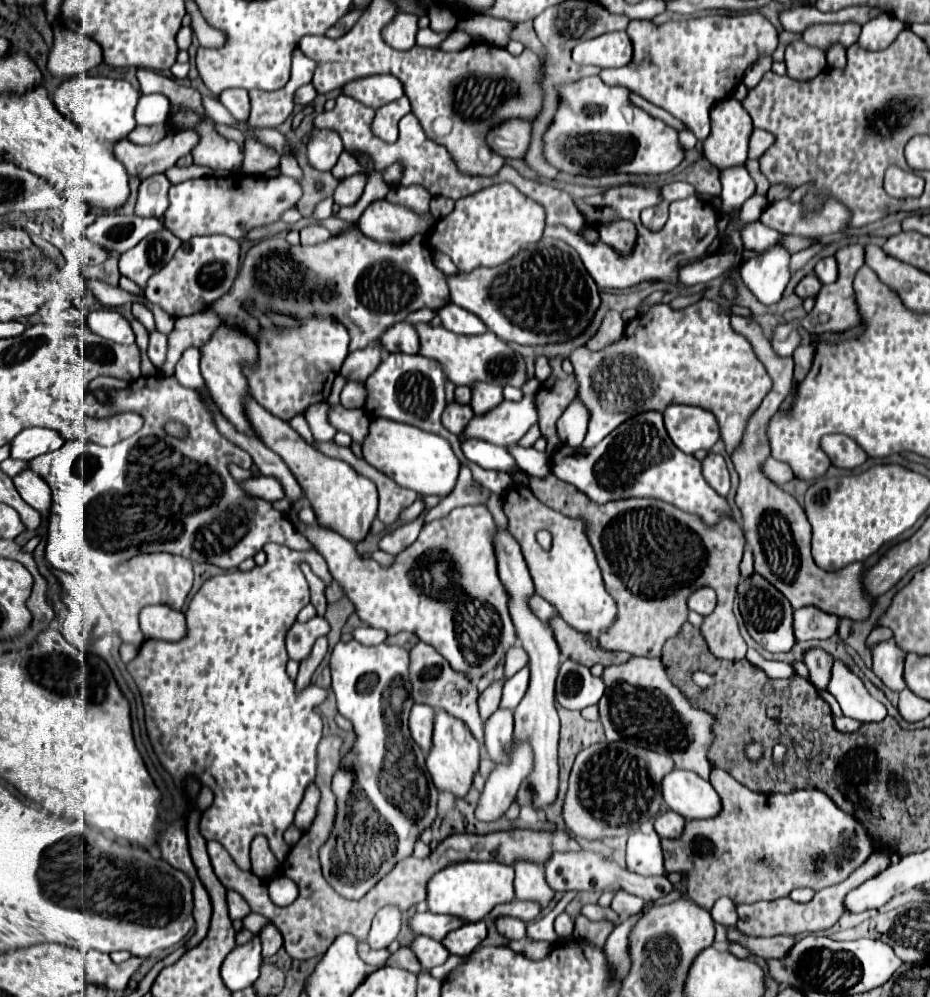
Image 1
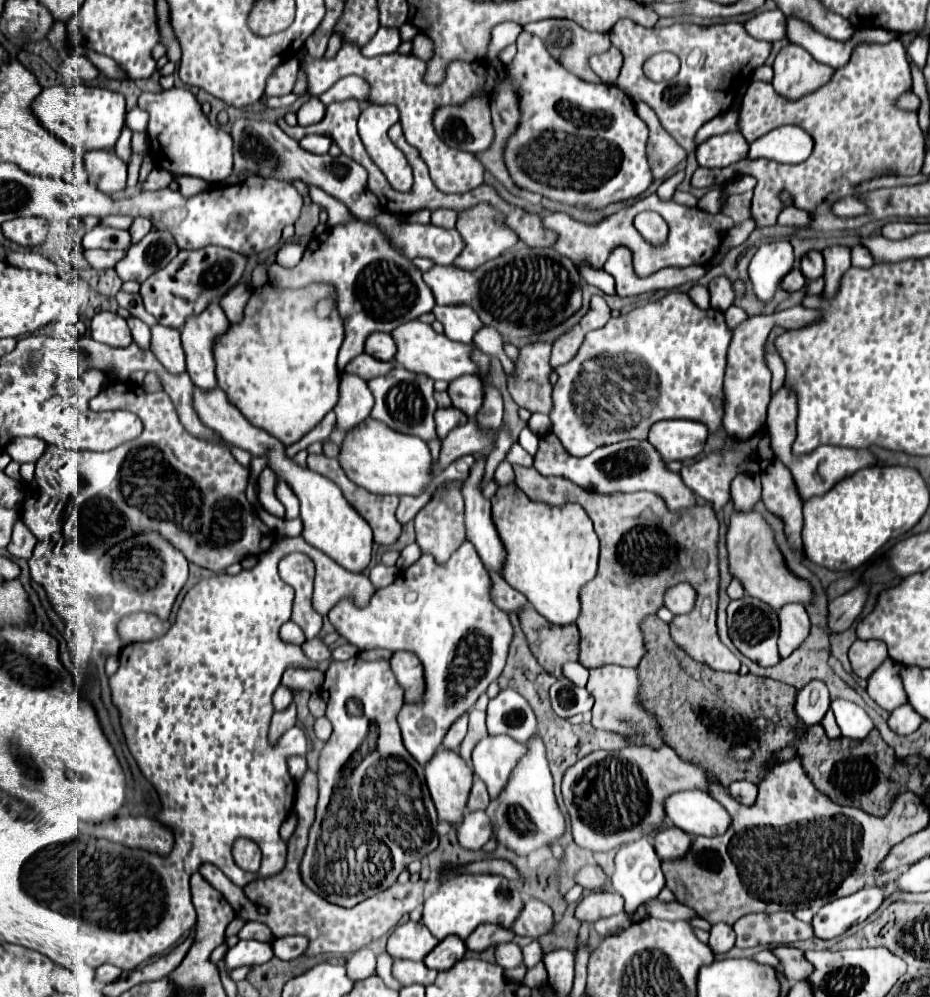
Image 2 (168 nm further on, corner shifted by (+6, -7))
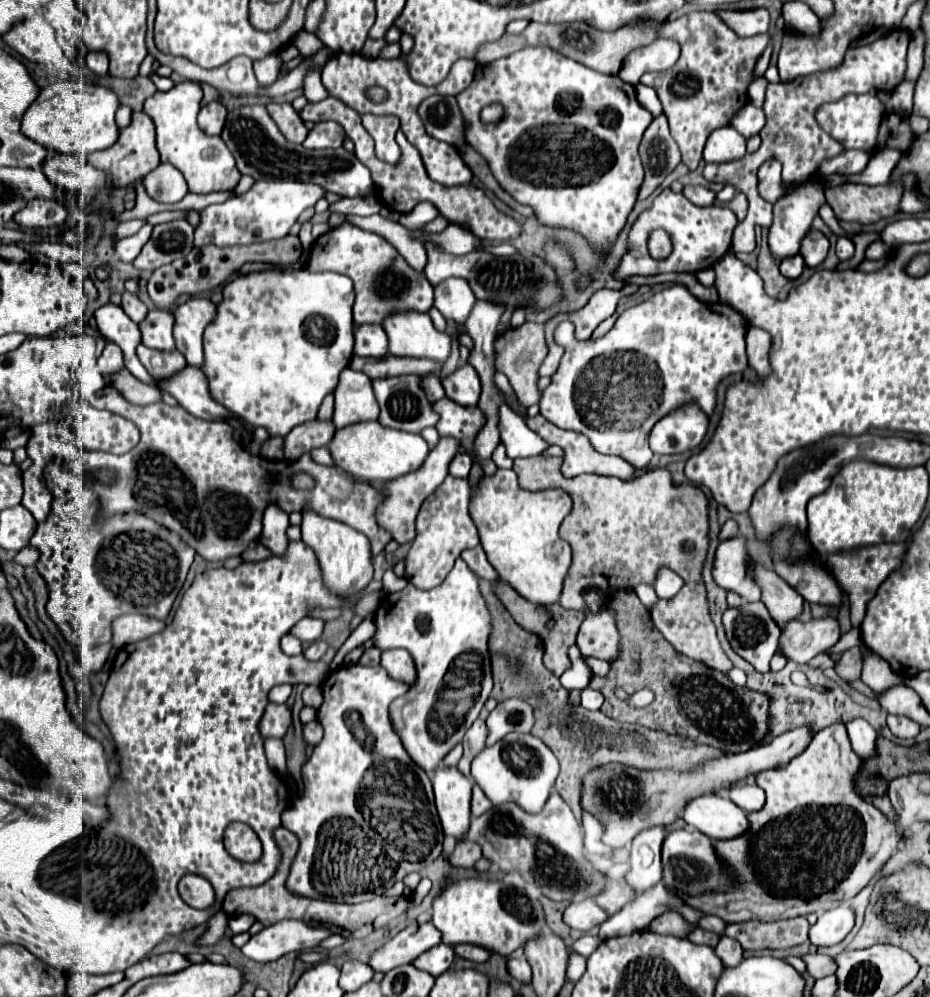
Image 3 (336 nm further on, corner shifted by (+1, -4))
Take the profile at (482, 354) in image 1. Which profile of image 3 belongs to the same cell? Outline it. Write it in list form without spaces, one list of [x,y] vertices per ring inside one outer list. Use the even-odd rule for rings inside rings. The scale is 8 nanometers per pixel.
[[[395,314],[387,318],[383,330],[389,338],[389,354],[427,358],[445,364],[451,354],[451,336],[439,332],[429,314]]]

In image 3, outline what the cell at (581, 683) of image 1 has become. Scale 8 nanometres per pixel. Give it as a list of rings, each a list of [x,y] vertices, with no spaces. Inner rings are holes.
[[[585,688],[581,690],[581,706],[587,708],[587,710],[599,710],[603,704],[603,696],[593,690],[593,688]]]

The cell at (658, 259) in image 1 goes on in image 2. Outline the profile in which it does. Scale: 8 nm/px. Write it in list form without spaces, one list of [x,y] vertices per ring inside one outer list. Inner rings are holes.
[[[652,193],[650,197],[642,197],[632,207],[624,209],[624,229],[620,229],[620,221],[616,221],[616,231],[624,231],[624,247],[630,247],[630,249],[634,247],[632,251],[634,251],[634,271],[636,271],[636,275],[648,277],[648,275],[652,275],[652,273],[656,273],[664,267],[690,267],[690,265],[706,267],[706,265],[710,265],[710,261],[718,253],[722,237],[726,235],[726,231],[732,225],[734,225],[732,219],[726,217],[724,213],[710,215],[710,213],[698,209],[698,207],[684,207],[684,205],[674,203],[674,201],[662,201],[656,193]],[[640,211],[656,211],[662,217],[666,217],[666,223],[670,227],[670,235],[668,235],[666,245],[652,247],[640,237],[640,233],[632,225],[634,215],[640,213]]]

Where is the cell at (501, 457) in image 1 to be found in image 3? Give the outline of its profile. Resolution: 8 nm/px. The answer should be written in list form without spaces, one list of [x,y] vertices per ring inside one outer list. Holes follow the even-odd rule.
[[[459,452],[457,458],[453,458],[451,466],[449,466],[449,474],[455,478],[467,478],[469,470],[471,470],[471,456],[467,452]]]

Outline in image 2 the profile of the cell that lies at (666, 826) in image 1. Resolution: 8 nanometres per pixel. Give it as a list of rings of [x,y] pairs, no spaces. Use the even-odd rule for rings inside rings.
[[[668,827],[656,833],[654,849],[662,861],[676,861],[688,853],[688,845],[692,845],[692,837],[678,827]]]

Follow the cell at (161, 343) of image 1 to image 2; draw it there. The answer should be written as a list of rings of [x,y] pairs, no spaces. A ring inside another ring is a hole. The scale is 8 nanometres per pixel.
[[[132,315],[126,321],[128,321],[128,327],[130,327],[130,333],[132,333],[134,341],[142,349],[148,349],[150,347],[150,327],[144,321],[140,321],[138,317],[132,317]]]

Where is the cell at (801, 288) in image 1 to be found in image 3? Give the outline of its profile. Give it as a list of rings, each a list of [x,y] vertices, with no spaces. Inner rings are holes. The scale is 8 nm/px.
[[[797,256],[797,258],[785,258],[785,262],[779,264],[781,274],[783,274],[785,278],[789,278],[789,280],[799,278],[801,272],[803,272],[803,268],[805,268],[805,264],[803,264],[803,258],[801,258],[801,256]]]

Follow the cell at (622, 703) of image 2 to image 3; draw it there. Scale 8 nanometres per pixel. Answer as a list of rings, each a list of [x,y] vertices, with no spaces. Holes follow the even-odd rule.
[[[585,658],[585,662],[591,666],[591,670],[593,670],[593,674],[595,676],[607,676],[609,674],[609,668],[611,668],[611,664],[609,662],[605,662],[605,660],[591,660],[591,658]]]

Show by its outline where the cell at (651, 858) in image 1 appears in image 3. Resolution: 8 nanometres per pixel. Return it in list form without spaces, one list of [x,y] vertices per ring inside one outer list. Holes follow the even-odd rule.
[[[655,826],[643,830],[633,840],[629,872],[625,876],[627,884],[635,890],[635,894],[643,894],[645,890],[657,886],[663,878],[661,866],[661,842],[665,838],[665,828]]]

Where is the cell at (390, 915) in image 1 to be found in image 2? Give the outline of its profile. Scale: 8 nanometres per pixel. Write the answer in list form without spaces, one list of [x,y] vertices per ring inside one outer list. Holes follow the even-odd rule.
[[[360,949],[346,959],[346,973],[352,981],[368,979],[376,973],[376,955],[370,949]]]

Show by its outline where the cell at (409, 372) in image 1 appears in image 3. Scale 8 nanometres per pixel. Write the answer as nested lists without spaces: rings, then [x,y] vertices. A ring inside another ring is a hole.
[[[417,374],[373,380],[373,390],[375,390],[377,402],[381,406],[379,422],[383,426],[389,426],[395,430],[405,430],[405,432],[421,432],[423,428],[435,426],[439,422],[439,414],[433,410],[433,404],[427,400],[427,394],[421,386],[421,376],[417,376]]]

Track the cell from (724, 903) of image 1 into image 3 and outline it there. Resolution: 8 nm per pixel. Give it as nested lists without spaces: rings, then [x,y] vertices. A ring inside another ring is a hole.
[[[721,936],[719,944],[715,946],[715,954],[723,960],[725,966],[737,966],[737,962],[741,962],[743,958],[743,948],[737,940]]]

